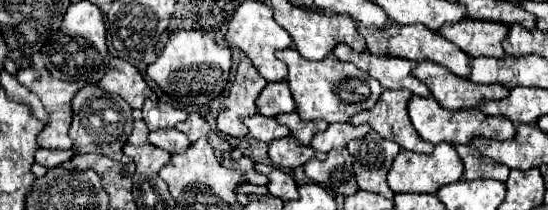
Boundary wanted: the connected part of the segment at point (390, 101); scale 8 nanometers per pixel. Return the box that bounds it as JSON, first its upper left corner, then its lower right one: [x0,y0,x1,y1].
[351,90,435,154]

